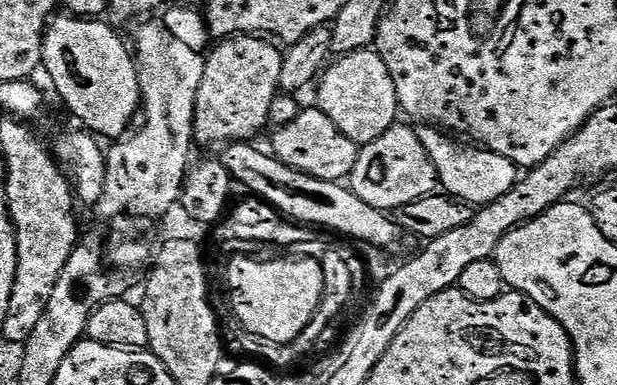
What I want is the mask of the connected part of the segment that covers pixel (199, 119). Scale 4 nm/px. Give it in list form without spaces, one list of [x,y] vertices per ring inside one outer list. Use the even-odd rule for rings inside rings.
[[[236,34],[231,38],[224,38],[212,53],[207,53],[204,65],[204,78],[196,99],[196,138],[200,144],[238,144],[251,141],[264,127],[268,128],[271,114],[271,104],[274,103],[281,91],[282,68],[285,58],[283,51],[276,49],[273,41],[261,38],[256,34]]]

